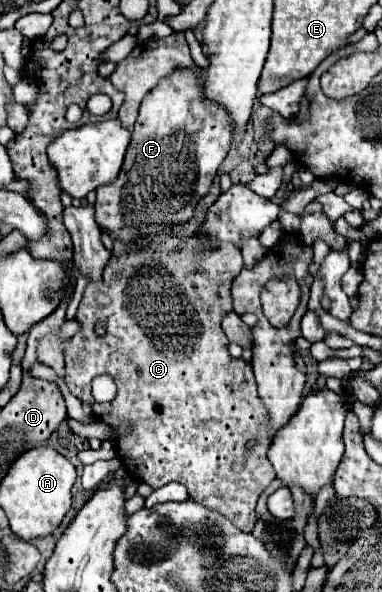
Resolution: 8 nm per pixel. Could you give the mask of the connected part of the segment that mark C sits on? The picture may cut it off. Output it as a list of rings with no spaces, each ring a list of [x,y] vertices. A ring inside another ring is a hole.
[[[174,234],[144,250],[120,258],[112,256],[102,272],[102,284],[88,284],[78,306],[76,320],[80,332],[66,346],[64,378],[76,398],[92,404],[98,420],[110,426],[132,422],[132,432],[116,440],[116,450],[134,480],[146,482],[154,490],[170,482],[180,482],[188,488],[192,500],[218,510],[242,532],[251,533],[256,524],[258,498],[276,478],[276,472],[267,458],[271,443],[269,413],[262,408],[262,400],[258,400],[252,364],[228,354],[230,340],[220,326],[222,316],[232,312],[230,286],[244,266],[242,254],[234,244],[218,246],[202,248],[198,234]],[[96,322],[106,324],[106,336],[100,338],[94,334]],[[98,374],[110,374],[116,380],[118,394],[112,402],[94,402],[90,382]],[[250,436],[258,436],[258,444],[246,452]]]

